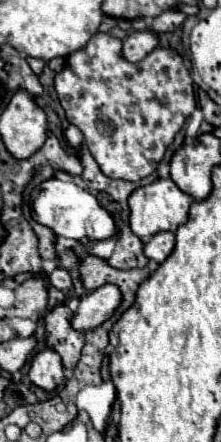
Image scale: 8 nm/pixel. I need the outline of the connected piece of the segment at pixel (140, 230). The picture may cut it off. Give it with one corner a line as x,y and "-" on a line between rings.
159,178
157,182
137,188
129,196
129,208
131,208
131,230
139,238
149,238
155,236
157,232
171,230
175,232
183,222
187,222
187,212
191,206
193,198
185,192
181,192
171,178

